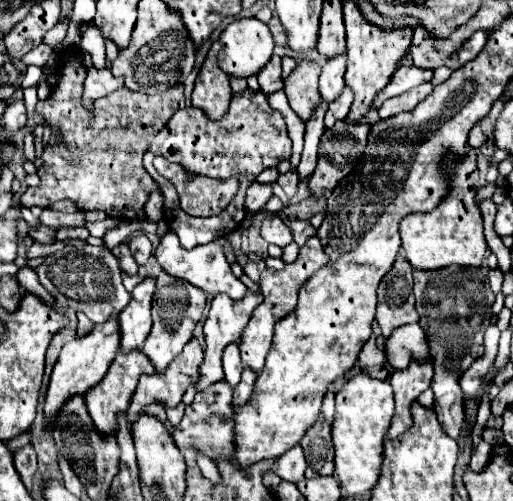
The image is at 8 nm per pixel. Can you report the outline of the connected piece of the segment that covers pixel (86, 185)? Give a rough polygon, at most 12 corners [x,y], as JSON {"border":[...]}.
{"border":[[81,48],[37,112],[51,142],[23,206],[145,222],[153,136],[185,106],[119,88],[81,102]]}

